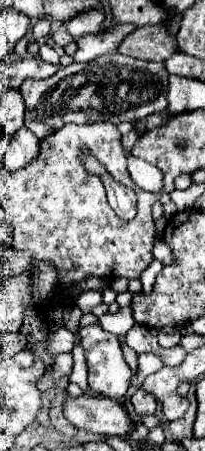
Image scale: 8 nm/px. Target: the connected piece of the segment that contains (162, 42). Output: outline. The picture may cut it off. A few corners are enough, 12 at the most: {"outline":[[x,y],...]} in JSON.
{"outline":[[165,25],[129,33],[119,53],[137,59],[167,61],[177,41]]}

